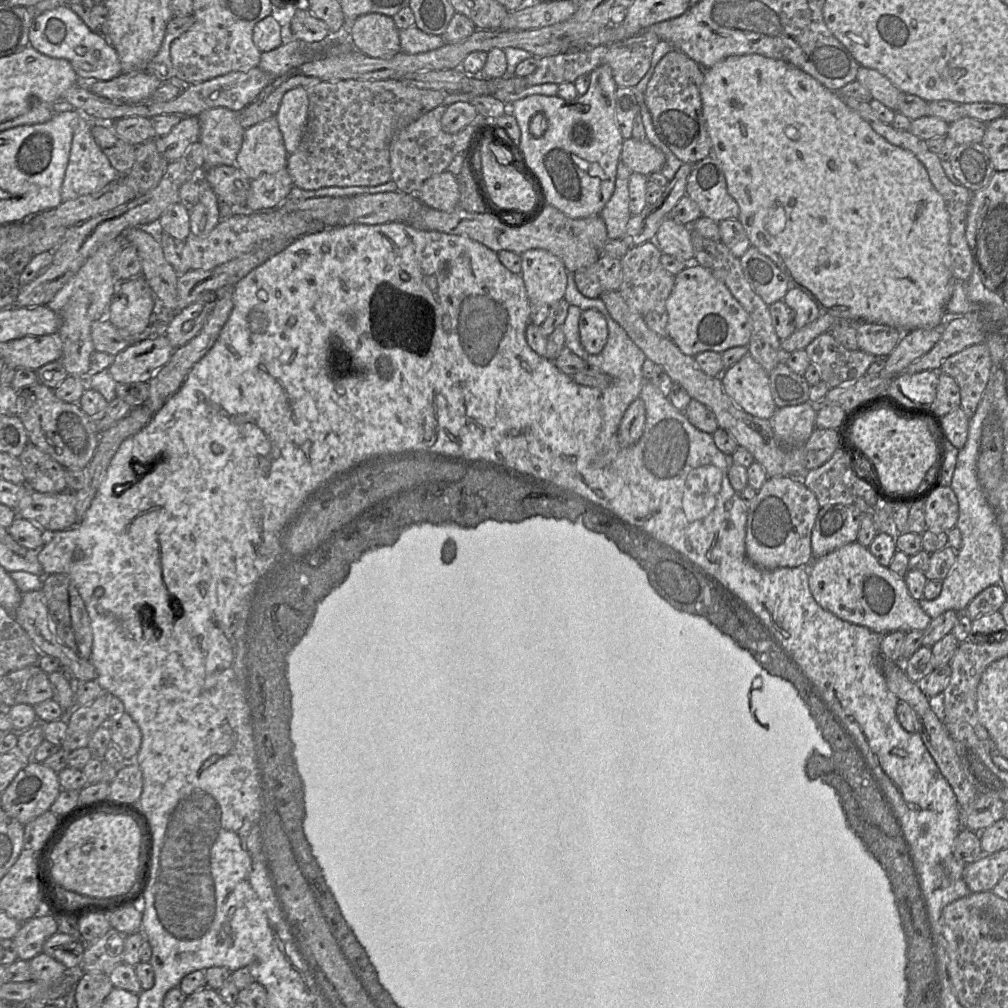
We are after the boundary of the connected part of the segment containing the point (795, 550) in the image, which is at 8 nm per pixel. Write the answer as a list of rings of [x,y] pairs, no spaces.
[[[768,477],[748,506],[745,536],[747,557],[753,564],[763,569],[809,565],[813,558],[812,529],[819,509],[814,493],[805,486],[801,478]]]

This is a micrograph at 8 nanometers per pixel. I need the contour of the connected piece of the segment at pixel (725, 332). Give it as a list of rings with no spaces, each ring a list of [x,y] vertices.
[[[690,263],[676,276],[671,294],[666,300],[667,336],[686,355],[696,356],[704,351],[722,353],[736,346],[748,346],[751,335],[751,319],[742,305],[734,298],[726,285],[707,268]]]

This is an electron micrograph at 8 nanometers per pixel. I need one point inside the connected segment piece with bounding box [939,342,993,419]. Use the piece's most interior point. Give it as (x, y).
(971, 368)

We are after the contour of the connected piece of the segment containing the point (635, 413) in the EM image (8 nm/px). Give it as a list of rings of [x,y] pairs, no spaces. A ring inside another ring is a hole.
[[[638,397],[626,409],[616,433],[621,450],[634,445],[640,439],[645,421],[645,405],[642,399]]]

